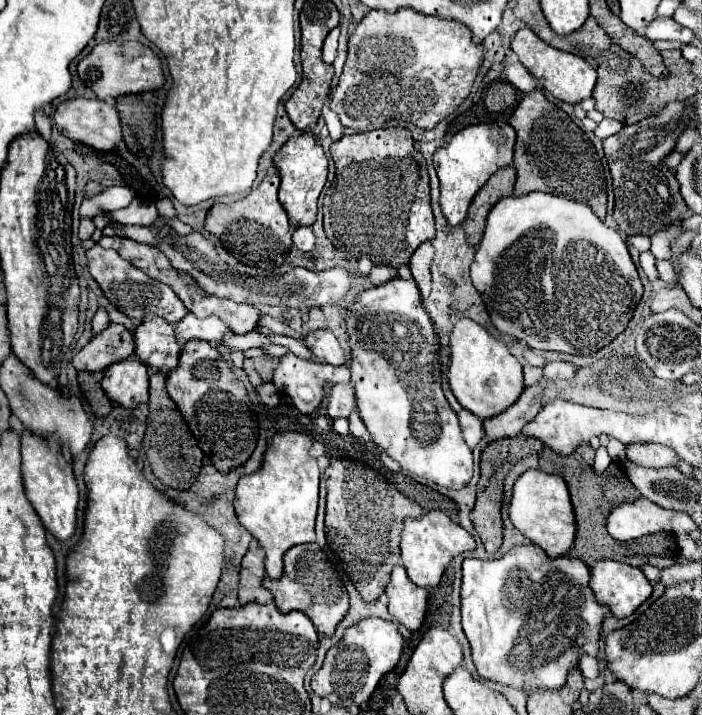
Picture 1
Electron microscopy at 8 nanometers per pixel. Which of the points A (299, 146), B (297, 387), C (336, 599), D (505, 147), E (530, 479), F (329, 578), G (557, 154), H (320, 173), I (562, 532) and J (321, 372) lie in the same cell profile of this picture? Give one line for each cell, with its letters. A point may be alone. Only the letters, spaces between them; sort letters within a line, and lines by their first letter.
A H
B J
C F
D
E I
G

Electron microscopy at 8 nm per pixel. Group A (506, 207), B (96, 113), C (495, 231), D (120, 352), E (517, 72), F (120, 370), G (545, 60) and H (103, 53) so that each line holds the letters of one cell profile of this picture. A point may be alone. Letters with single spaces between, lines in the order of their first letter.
A C
B
D
E
F
G
H

